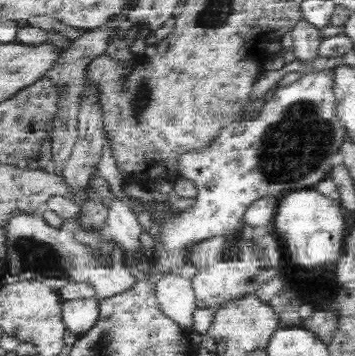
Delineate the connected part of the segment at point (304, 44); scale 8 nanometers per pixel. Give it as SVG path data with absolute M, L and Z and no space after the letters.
M299 19L291 31L296 59L303 63L313 63L318 58L320 29L307 19Z

